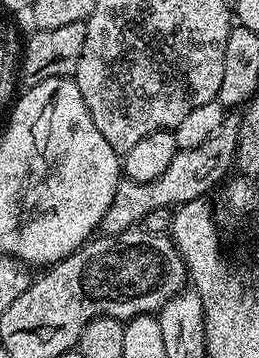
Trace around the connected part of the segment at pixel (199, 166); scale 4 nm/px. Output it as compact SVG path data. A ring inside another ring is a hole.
M235 115L224 116L223 126L216 133L209 135L209 139L205 139L205 143L197 143L197 147L189 147L181 149L176 153L173 163L169 163L169 167L165 171L165 175L161 175L157 179L153 179L149 183L137 183L126 179L120 180L117 187L117 195L113 195L113 203L109 203L109 211L105 211L103 216L102 232L107 235L114 235L125 231L126 229L136 228L151 211L157 208L178 207L181 203L189 203L190 201L198 201L207 195L207 192L218 183L222 182L230 169L236 164L235 149L239 145L239 117Z

